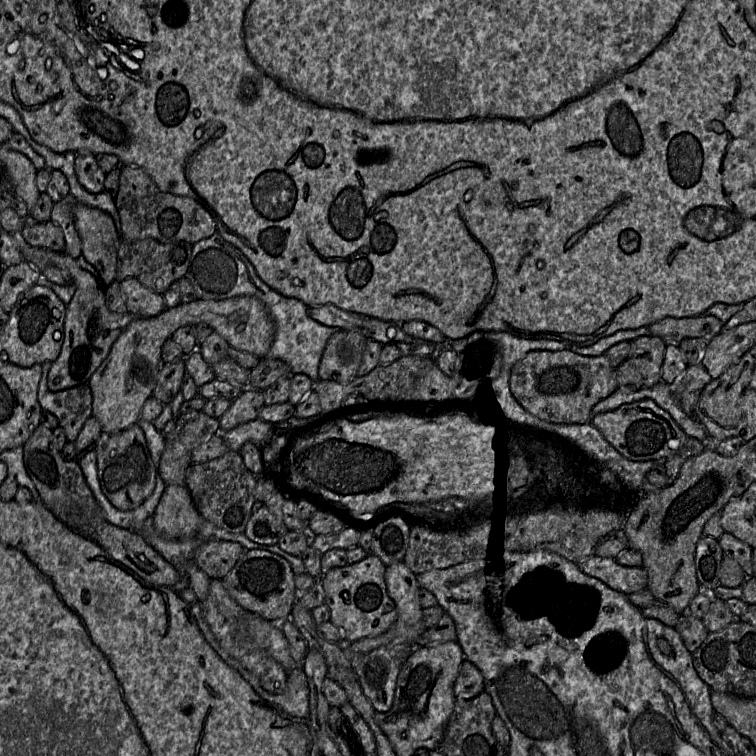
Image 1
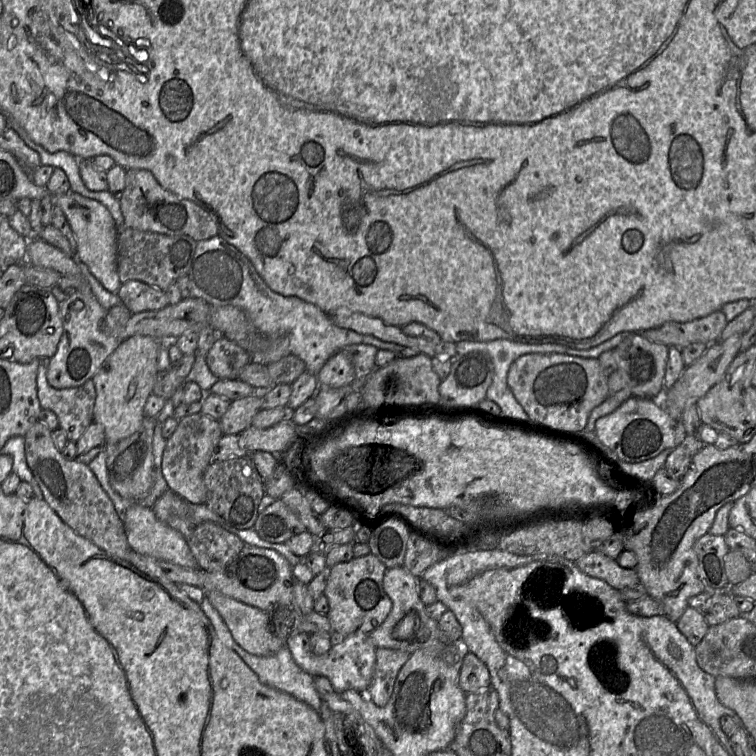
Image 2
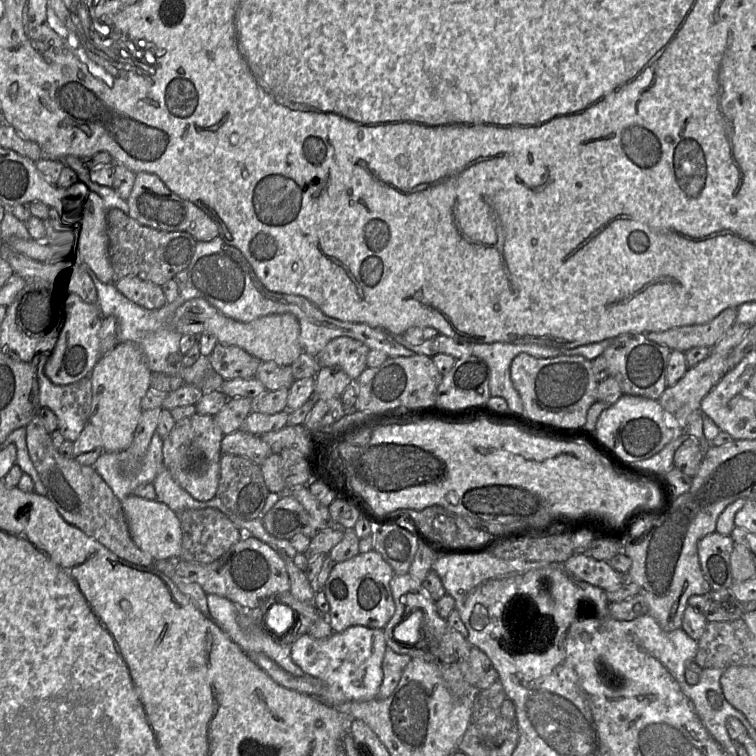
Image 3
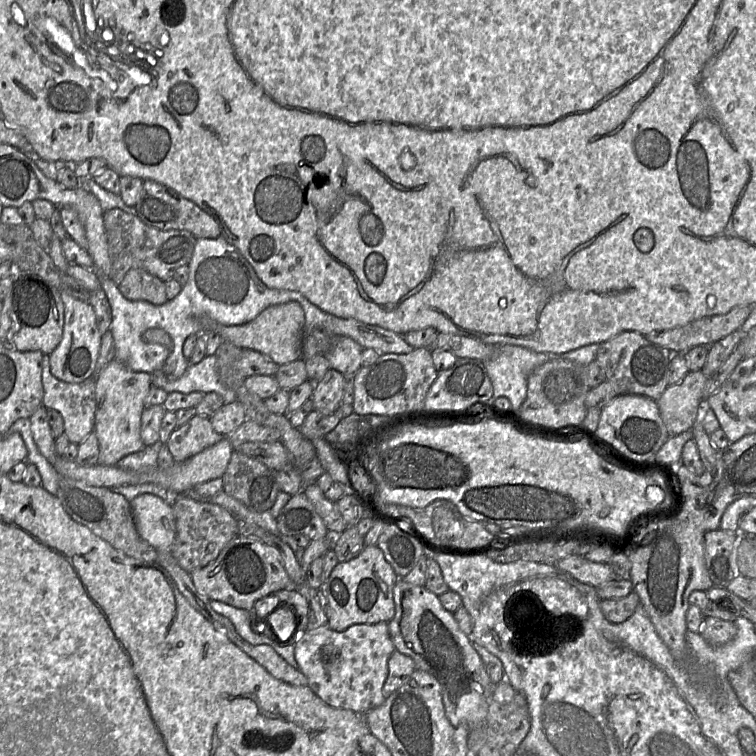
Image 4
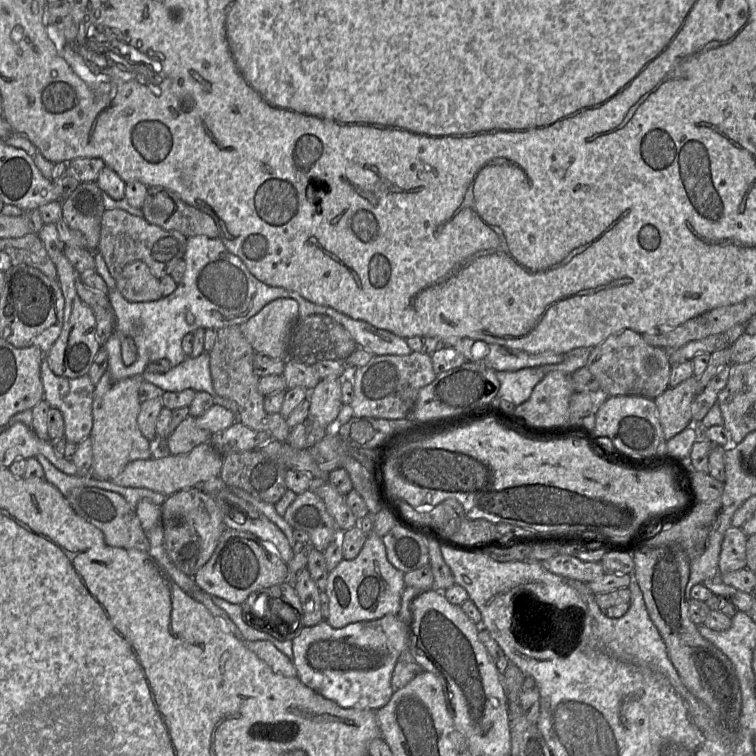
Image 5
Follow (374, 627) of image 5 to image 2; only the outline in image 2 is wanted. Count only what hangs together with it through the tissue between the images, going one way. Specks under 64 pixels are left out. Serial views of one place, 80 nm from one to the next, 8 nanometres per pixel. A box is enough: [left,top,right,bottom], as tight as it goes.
[286,632,376,693]

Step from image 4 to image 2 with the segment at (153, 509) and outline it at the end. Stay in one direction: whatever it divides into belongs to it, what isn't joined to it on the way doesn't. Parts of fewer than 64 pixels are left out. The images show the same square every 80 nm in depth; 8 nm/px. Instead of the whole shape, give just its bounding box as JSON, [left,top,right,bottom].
[122,505,198,568]

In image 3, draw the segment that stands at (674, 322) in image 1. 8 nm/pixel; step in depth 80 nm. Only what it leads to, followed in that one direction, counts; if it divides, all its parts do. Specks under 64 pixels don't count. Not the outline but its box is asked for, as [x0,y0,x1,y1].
[644,308,737,353]

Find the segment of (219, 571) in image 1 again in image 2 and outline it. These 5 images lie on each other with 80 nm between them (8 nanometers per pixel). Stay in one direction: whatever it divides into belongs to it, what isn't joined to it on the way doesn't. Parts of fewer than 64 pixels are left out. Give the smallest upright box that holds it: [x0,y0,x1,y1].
[185,521,244,572]

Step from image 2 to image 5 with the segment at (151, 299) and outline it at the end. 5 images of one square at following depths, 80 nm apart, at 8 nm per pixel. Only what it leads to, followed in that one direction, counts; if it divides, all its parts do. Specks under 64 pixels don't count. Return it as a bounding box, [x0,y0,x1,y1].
[116,260,163,302]

